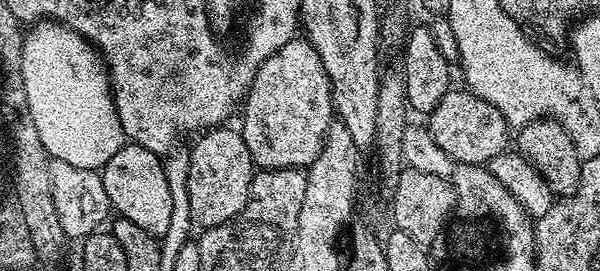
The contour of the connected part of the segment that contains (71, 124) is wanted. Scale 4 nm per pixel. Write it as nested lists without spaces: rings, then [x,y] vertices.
[[[39,22],[34,28],[39,36],[27,34],[23,37],[23,81],[27,105],[37,126],[37,134],[41,134],[41,142],[45,142],[45,150],[52,161],[72,163],[91,159],[90,167],[102,170],[109,158],[113,158],[113,154],[117,154],[117,150],[121,150],[125,143],[106,63],[91,41],[65,24]]]

